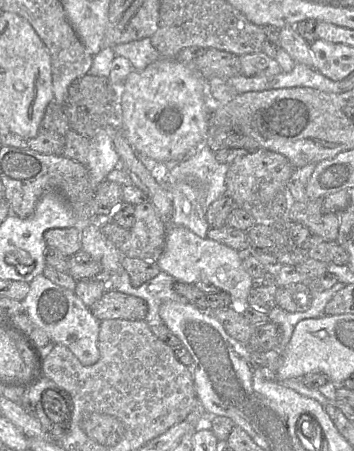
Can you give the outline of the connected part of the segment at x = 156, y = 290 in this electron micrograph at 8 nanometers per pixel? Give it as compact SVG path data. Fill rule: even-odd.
M121 267L116 291L139 297L147 303L148 312L144 320L149 327L151 327L163 324L159 315L159 308L164 302L187 302L184 297L175 292L174 284L176 282L177 281L171 275L161 271L153 279L138 287L133 287L129 275L123 267Z

